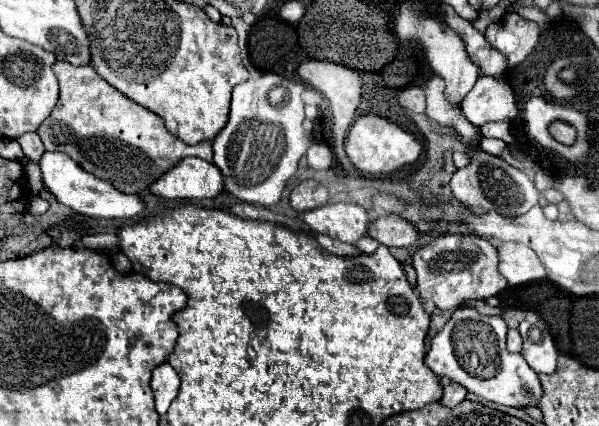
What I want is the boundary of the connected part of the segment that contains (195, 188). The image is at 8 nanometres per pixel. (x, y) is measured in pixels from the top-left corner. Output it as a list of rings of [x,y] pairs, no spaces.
[[[199,158],[181,160],[155,184],[151,184],[149,190],[169,200],[213,200],[225,192],[219,168]]]

